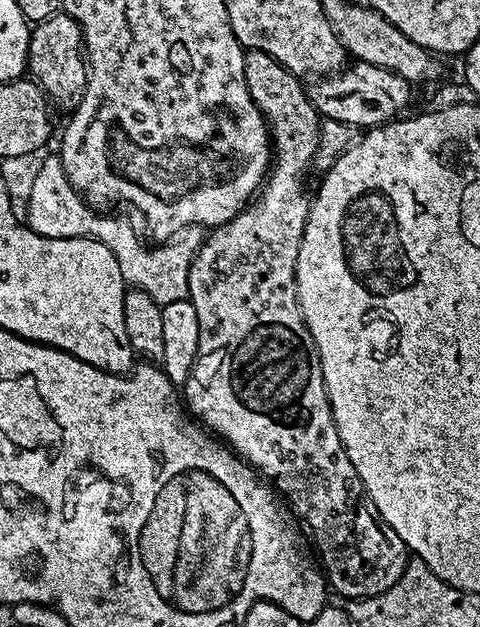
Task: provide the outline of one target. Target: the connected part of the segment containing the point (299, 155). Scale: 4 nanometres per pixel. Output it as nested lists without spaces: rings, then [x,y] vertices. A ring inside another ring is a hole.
[[[249,50],[246,52],[246,57],[244,58],[244,82],[248,86],[248,94],[252,98],[252,102],[261,110],[262,117],[266,119],[266,126],[270,130],[272,163],[268,175],[254,199],[237,216],[233,216],[229,222],[215,227],[211,231],[214,233],[210,237],[207,235],[203,239],[201,246],[198,247],[198,252],[194,256],[194,262],[190,267],[190,294],[188,299],[192,302],[192,306],[196,306],[196,318],[200,322],[200,346],[196,350],[196,362],[194,363],[192,374],[184,385],[184,404],[191,417],[201,421],[215,437],[225,441],[251,468],[257,470],[269,481],[275,493],[285,501],[289,511],[293,513],[297,523],[305,529],[308,536],[308,531],[310,531],[311,537],[309,536],[309,539],[312,541],[313,551],[316,553],[317,559],[324,569],[327,585],[333,591],[335,588],[340,595],[346,596],[345,599],[347,601],[363,600],[369,596],[384,594],[384,590],[388,590],[392,586],[396,586],[396,582],[400,582],[400,578],[406,569],[408,549],[406,543],[400,538],[400,534],[396,534],[396,530],[392,530],[392,526],[388,526],[388,522],[384,522],[380,510],[376,510],[372,498],[366,493],[366,487],[360,482],[360,474],[356,474],[356,466],[352,466],[352,458],[348,458],[346,447],[340,442],[340,434],[336,430],[336,422],[332,418],[332,406],[328,402],[328,390],[324,386],[324,374],[320,366],[316,342],[308,330],[306,319],[302,313],[302,307],[298,301],[296,268],[298,266],[300,246],[302,245],[306,223],[308,222],[311,201],[308,192],[306,196],[305,190],[302,189],[302,183],[306,180],[306,171],[308,173],[311,171],[314,162],[322,120],[319,117],[318,111],[314,108],[314,103],[309,98],[303,81],[299,77],[293,76],[284,66],[280,66],[280,62],[276,62],[276,58],[272,58],[260,50]]]

